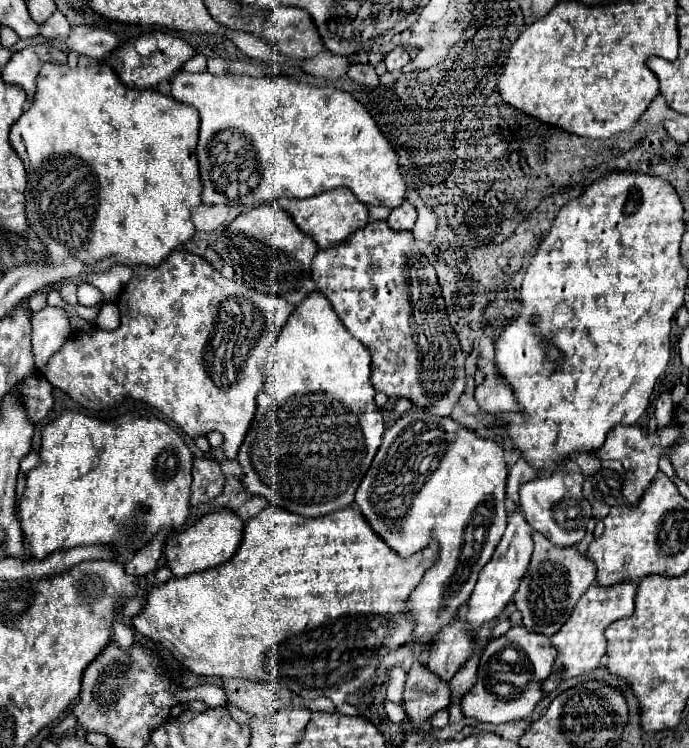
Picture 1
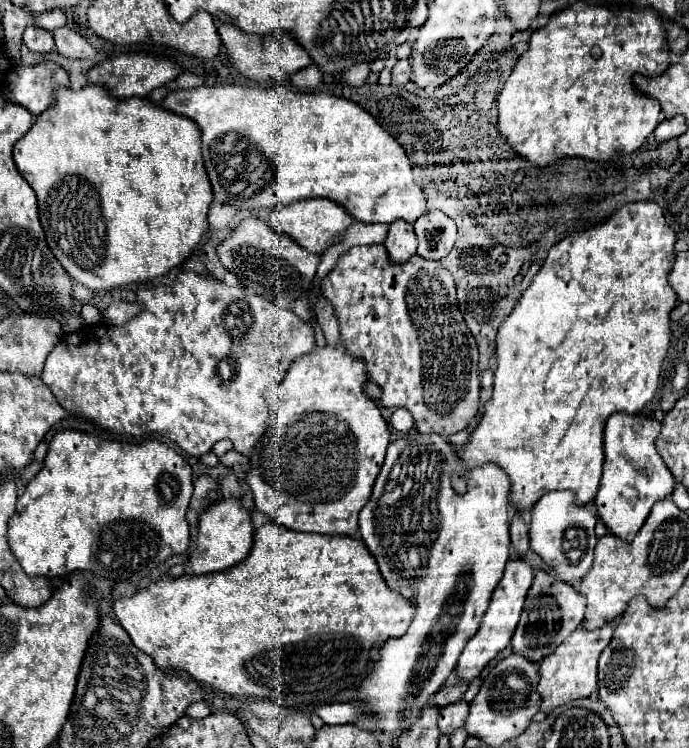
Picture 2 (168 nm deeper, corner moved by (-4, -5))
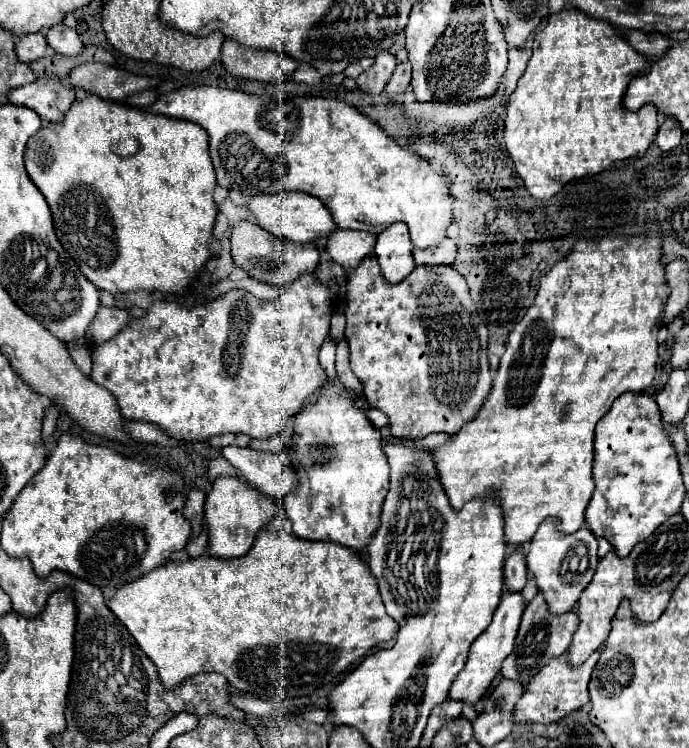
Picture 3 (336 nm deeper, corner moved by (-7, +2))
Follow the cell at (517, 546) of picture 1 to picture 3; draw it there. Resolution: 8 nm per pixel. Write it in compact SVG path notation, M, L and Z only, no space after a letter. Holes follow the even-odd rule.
M506 590L502 594L500 604L494 612L494 618L492 618L490 626L472 642L470 652L468 652L468 660L466 660L464 668L460 670L460 674L452 682L452 688L450 688L452 698L462 698L464 702L474 704L488 690L488 686L490 686L492 678L496 676L496 672L500 670L504 658L514 650L514 640L516 640L516 634L518 634L518 626L520 626L520 618L522 618L524 608L526 608L526 602L524 602L522 592Z

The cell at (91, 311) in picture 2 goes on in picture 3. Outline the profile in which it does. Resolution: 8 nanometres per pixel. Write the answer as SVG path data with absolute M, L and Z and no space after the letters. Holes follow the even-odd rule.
M100 306L96 312L96 318L92 320L90 328L86 330L86 340L90 344L100 344L106 342L108 338L112 338L122 326L126 326L126 322L130 320L130 314L122 308L108 308L108 306Z

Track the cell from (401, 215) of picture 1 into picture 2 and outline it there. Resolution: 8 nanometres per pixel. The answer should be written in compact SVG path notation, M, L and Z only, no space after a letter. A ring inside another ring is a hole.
M401 219L391 223L383 245L389 253L389 259L393 259L393 263L409 261L409 257L413 257L415 249L417 249L417 237L415 237L413 225L407 221L401 221Z

